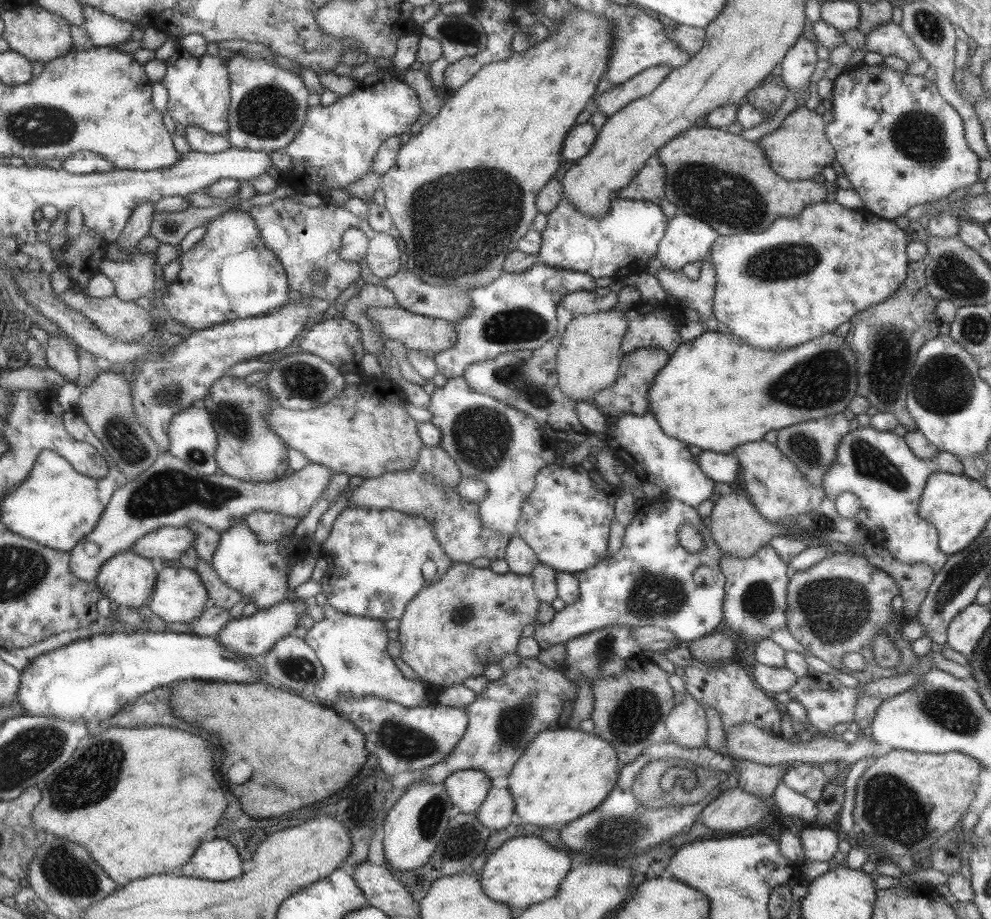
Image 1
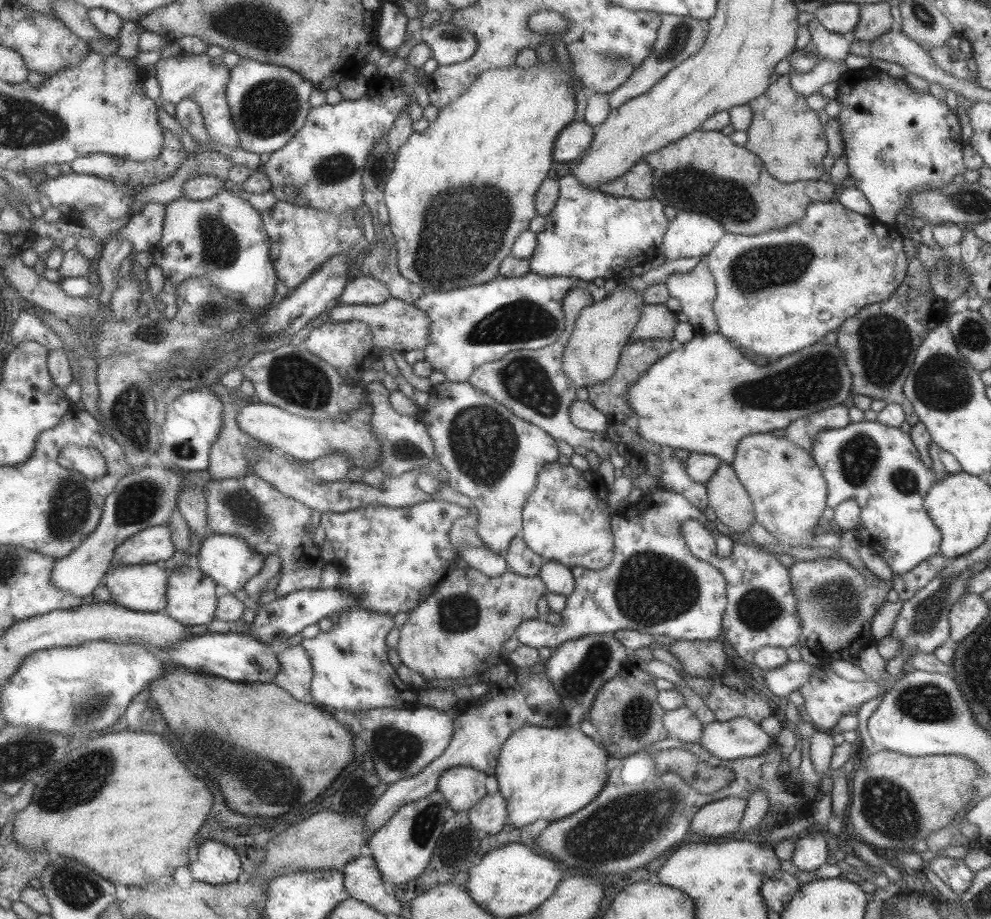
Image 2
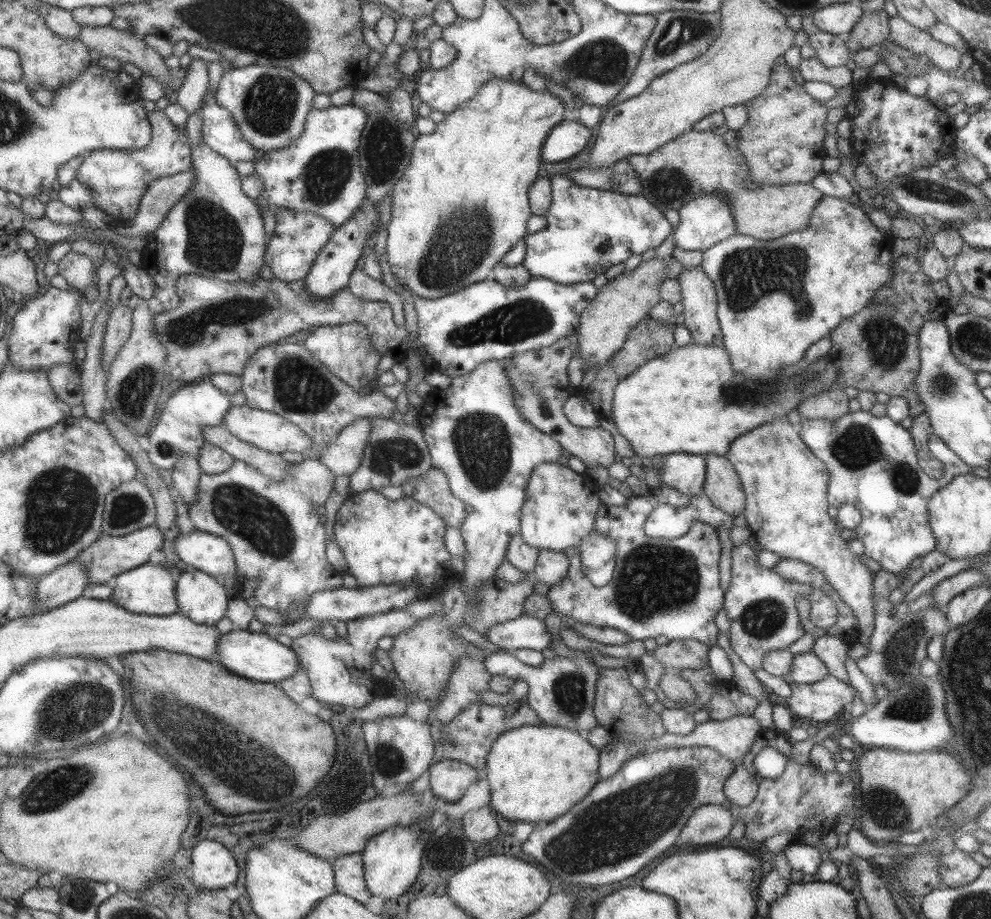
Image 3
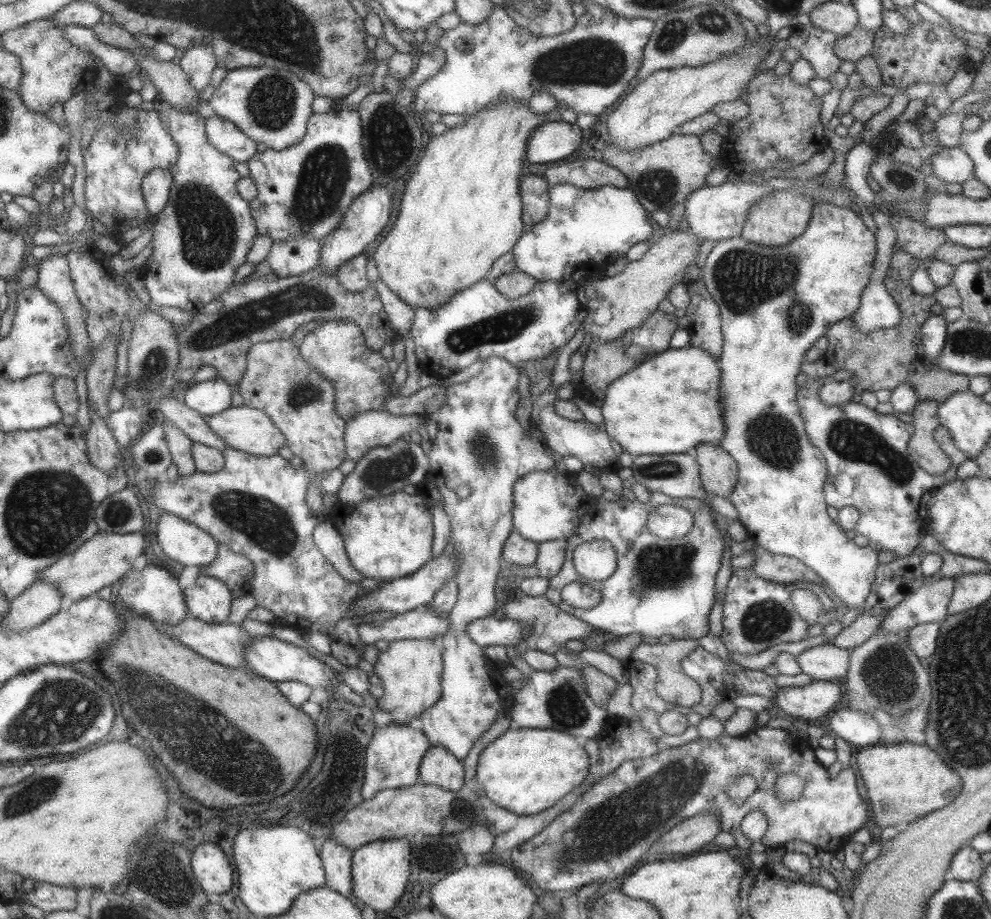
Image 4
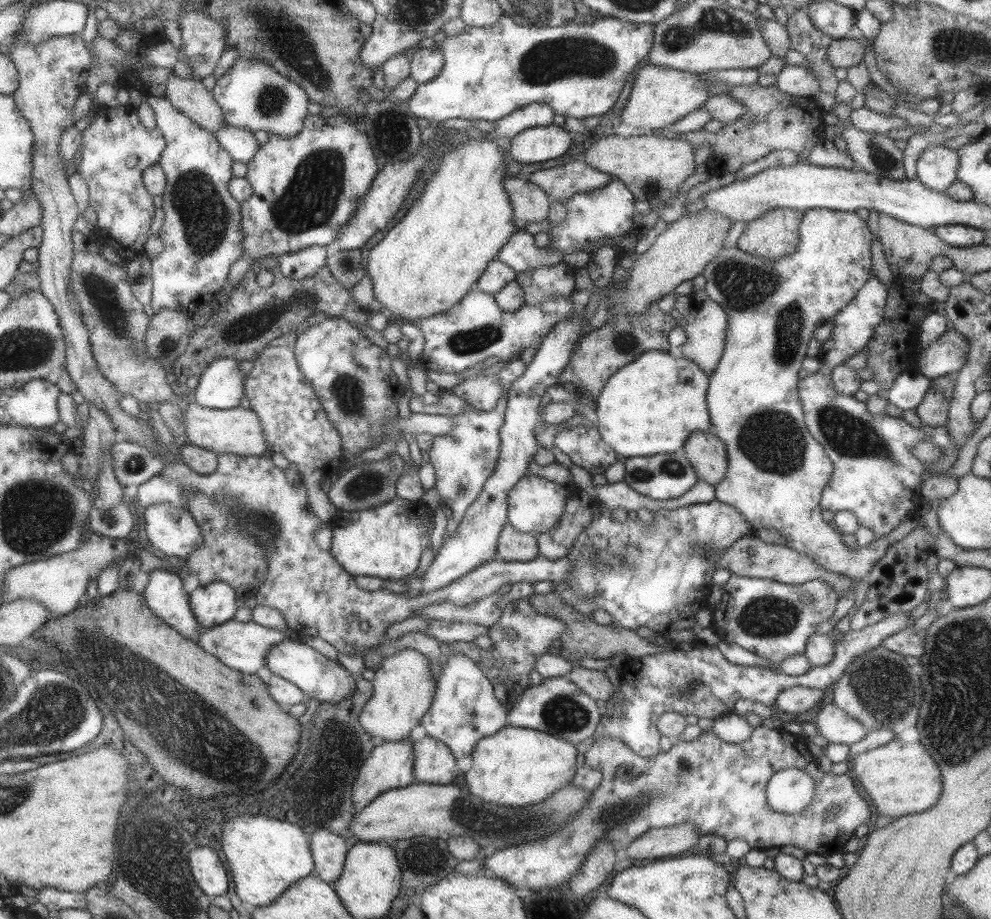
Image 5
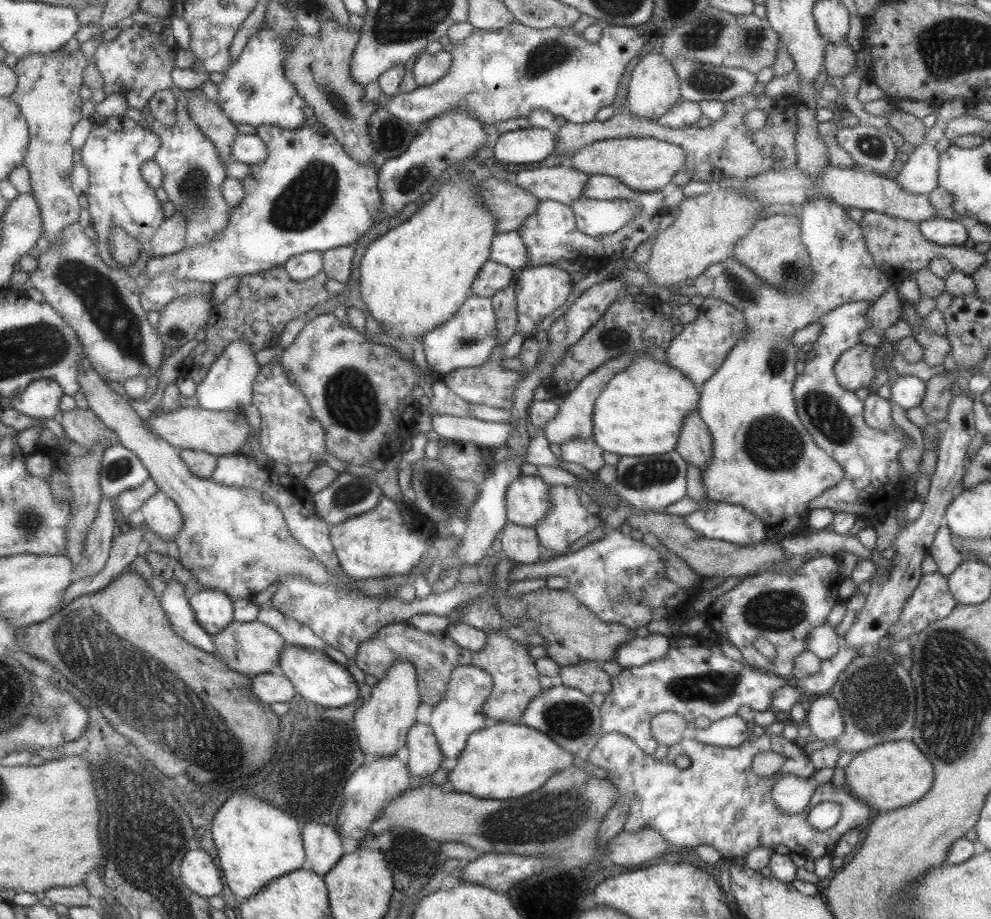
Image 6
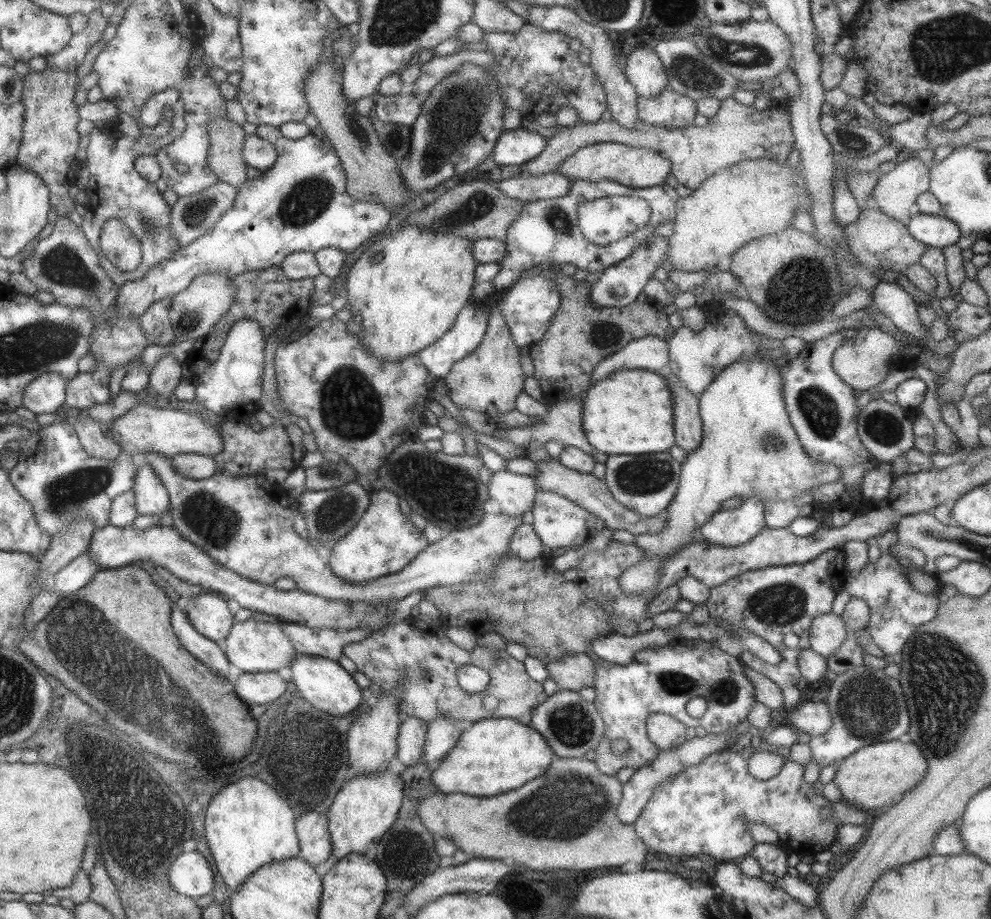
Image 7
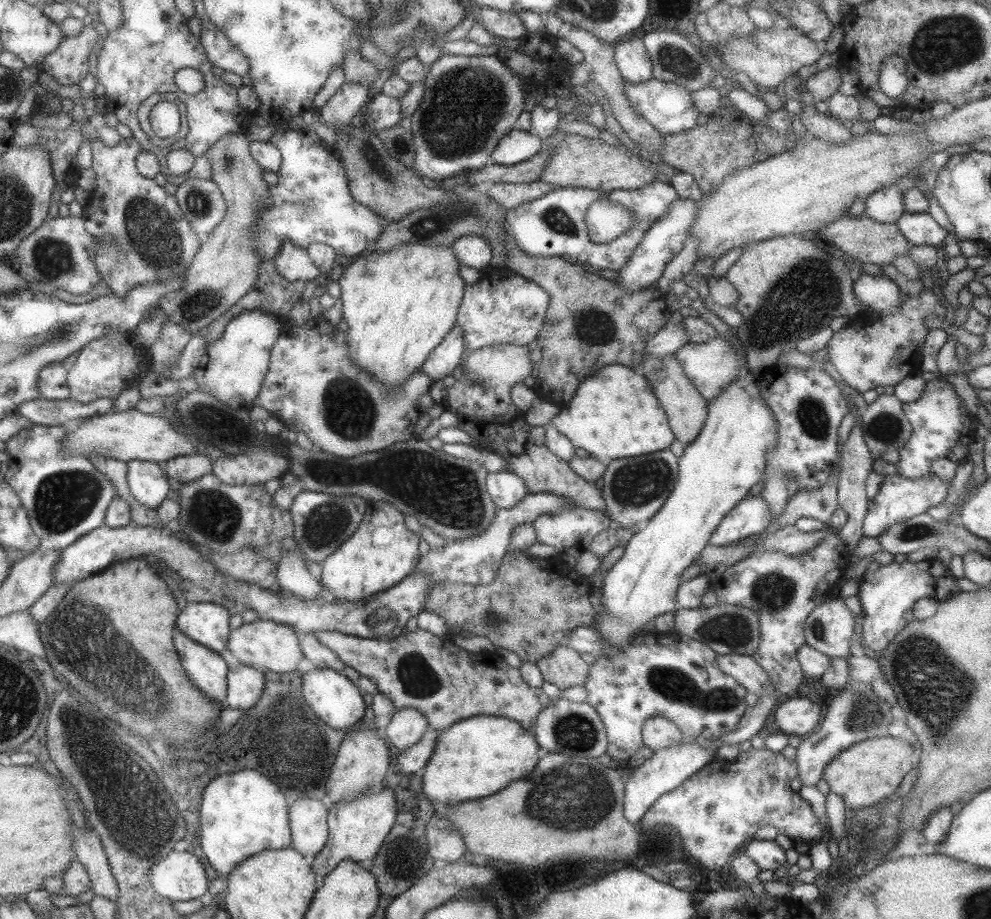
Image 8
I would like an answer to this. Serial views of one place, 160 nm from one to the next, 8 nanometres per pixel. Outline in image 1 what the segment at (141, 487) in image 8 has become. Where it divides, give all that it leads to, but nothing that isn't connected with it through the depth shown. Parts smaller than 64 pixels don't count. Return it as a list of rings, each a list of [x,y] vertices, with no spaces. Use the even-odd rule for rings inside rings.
[[[237,520],[219,535],[210,567],[229,588],[234,588],[242,596],[250,596],[257,611],[283,600],[297,600],[293,591],[286,589],[286,578],[291,566],[308,554],[308,550],[305,540],[299,545],[291,536],[292,532],[275,541],[261,542],[242,520]]]

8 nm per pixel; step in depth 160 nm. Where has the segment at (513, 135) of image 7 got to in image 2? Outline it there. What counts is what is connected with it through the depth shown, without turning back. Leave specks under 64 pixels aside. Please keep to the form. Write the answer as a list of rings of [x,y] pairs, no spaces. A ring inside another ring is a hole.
[[[584,121],[571,122],[557,134],[553,146],[555,162],[569,162],[581,159],[591,145],[593,128]]]

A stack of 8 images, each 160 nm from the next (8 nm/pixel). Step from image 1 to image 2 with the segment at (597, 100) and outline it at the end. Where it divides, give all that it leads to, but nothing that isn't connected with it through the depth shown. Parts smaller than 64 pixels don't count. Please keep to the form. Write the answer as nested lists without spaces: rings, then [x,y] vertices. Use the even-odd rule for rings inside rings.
[[[660,13],[660,25],[656,30],[656,39],[650,46],[649,54],[645,56],[637,68],[633,69],[633,72],[621,86],[608,93],[608,105],[614,109],[636,96],[645,94],[658,80],[661,80],[666,72],[699,52],[708,30],[708,21],[705,19],[697,20],[689,18],[689,16]]]

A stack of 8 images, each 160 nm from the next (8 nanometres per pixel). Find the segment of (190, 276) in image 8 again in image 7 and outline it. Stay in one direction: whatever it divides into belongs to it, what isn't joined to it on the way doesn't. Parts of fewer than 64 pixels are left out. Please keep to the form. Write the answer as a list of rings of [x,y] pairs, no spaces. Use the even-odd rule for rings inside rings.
[[[226,117],[213,119],[207,132],[210,146],[207,154],[207,167],[217,177],[239,190],[248,180],[247,165],[241,158],[241,147],[245,141],[245,132],[241,125],[231,122]],[[199,274],[191,279],[188,287],[172,296],[168,317],[175,338],[174,344],[205,336],[209,329],[227,312],[235,296],[232,278],[223,274]]]

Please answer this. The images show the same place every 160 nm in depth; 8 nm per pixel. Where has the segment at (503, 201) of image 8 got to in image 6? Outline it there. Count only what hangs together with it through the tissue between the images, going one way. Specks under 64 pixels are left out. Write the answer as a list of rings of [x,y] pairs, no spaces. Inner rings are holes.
[[[534,167],[517,172],[513,185],[529,192],[537,201],[555,200],[570,206],[576,199],[582,197],[583,186],[588,176],[570,167]]]

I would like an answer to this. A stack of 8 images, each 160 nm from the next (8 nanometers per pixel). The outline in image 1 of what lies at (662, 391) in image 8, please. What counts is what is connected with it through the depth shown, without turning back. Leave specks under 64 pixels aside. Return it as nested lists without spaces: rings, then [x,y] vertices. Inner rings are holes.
[[[728,485],[728,492],[719,495],[712,507],[709,528],[722,554],[729,553],[738,557],[751,556],[757,548],[767,545],[772,536],[786,535],[785,530],[794,530],[789,526],[771,524],[762,518],[740,485],[735,488]]]

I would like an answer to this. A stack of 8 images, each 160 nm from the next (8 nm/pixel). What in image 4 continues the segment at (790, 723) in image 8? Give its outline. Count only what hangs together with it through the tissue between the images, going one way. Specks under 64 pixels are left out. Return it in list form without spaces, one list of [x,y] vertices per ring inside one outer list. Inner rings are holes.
[[[840,706],[828,719],[828,729],[833,737],[845,740],[856,747],[880,744],[881,731],[873,718],[865,712]]]

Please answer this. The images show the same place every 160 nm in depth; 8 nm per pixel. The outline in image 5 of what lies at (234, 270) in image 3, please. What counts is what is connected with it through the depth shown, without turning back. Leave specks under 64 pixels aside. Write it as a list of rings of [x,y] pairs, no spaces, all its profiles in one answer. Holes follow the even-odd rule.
[[[134,28],[129,29],[122,29],[118,32],[117,36],[112,38],[112,43],[123,50],[126,50],[128,54],[128,63],[123,63],[122,65],[115,65],[115,70],[119,75],[120,82],[122,82],[123,88],[127,91],[130,90],[137,90],[139,94],[141,94],[141,100],[145,100],[147,104],[152,108],[154,112],[156,128],[161,132],[161,137],[165,140],[165,148],[163,148],[163,152],[161,152],[161,158],[159,158],[159,162],[157,165],[162,169],[162,172],[165,174],[166,184],[163,190],[163,194],[161,194],[161,202],[162,206],[161,209],[164,212],[164,219],[162,225],[159,230],[159,236],[162,238],[164,247],[161,251],[161,254],[157,254],[157,257],[153,257],[149,259],[151,262],[151,275],[150,279],[152,280],[152,289],[151,289],[151,296],[150,296],[150,306],[152,310],[156,313],[159,312],[161,309],[173,309],[173,310],[180,310],[186,311],[188,314],[191,314],[199,305],[206,304],[209,305],[209,302],[214,299],[214,295],[222,290],[223,283],[227,277],[229,272],[229,267],[235,261],[237,261],[242,256],[242,246],[240,245],[241,239],[243,238],[241,229],[240,229],[240,220],[241,220],[241,213],[240,213],[240,204],[237,203],[237,200],[234,200],[231,195],[229,195],[229,190],[227,189],[227,184],[229,184],[229,180],[231,180],[232,176],[232,159],[223,151],[217,140],[215,139],[214,134],[210,134],[205,129],[199,128],[199,126],[193,124],[191,120],[188,120],[188,116],[181,114],[176,108],[173,108],[173,105],[167,100],[166,92],[164,83],[151,85],[149,82],[144,81],[139,76],[139,72],[145,68],[149,68],[152,66],[150,62],[142,61],[140,57],[140,53],[144,51],[149,44],[153,44],[156,40],[161,40],[163,37],[161,35],[158,36],[146,36],[144,37],[139,31],[136,31]]]

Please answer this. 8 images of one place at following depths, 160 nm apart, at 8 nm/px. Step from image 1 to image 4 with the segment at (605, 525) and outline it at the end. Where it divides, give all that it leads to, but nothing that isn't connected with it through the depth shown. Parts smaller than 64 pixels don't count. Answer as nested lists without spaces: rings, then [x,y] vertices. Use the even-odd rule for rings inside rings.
[[[555,467],[520,476],[513,482],[512,491],[512,527],[523,538],[536,543],[567,538],[584,515],[587,502],[591,502],[591,498],[587,498],[582,488],[574,483],[573,474],[566,472],[562,475],[555,471]],[[607,540],[585,541],[571,552],[573,569],[582,579],[605,580],[614,572],[617,556]]]

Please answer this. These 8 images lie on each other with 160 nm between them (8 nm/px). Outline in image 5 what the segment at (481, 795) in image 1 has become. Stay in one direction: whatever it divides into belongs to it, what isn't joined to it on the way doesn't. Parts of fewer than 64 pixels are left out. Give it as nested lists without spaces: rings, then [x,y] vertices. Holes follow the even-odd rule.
[[[424,735],[421,740],[413,741],[413,756],[413,774],[419,783],[446,785],[461,773],[455,766],[456,758],[451,755],[449,748],[430,736]]]

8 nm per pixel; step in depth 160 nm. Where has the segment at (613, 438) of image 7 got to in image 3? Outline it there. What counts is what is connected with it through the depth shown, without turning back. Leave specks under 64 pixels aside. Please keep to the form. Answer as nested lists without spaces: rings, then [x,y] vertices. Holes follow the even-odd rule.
[[[689,343],[682,347],[673,347],[669,352],[649,359],[615,385],[610,411],[612,420],[618,433],[631,445],[637,459],[671,453],[711,453],[724,456],[739,434],[745,434],[749,429],[770,421],[773,417],[787,416],[792,409],[803,404],[805,399],[819,395],[821,391],[835,385],[836,368],[826,354],[813,363],[799,363],[803,369],[795,375],[781,374],[772,382],[758,382],[733,372],[727,351],[722,346]]]

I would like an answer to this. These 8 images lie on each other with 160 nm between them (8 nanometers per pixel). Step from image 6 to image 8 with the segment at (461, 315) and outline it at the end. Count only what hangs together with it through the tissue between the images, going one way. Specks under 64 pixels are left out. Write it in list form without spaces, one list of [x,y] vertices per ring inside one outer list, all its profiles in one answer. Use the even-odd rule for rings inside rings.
[[[455,325],[427,355],[420,370],[433,382],[447,375],[459,375],[464,348],[461,329]]]

